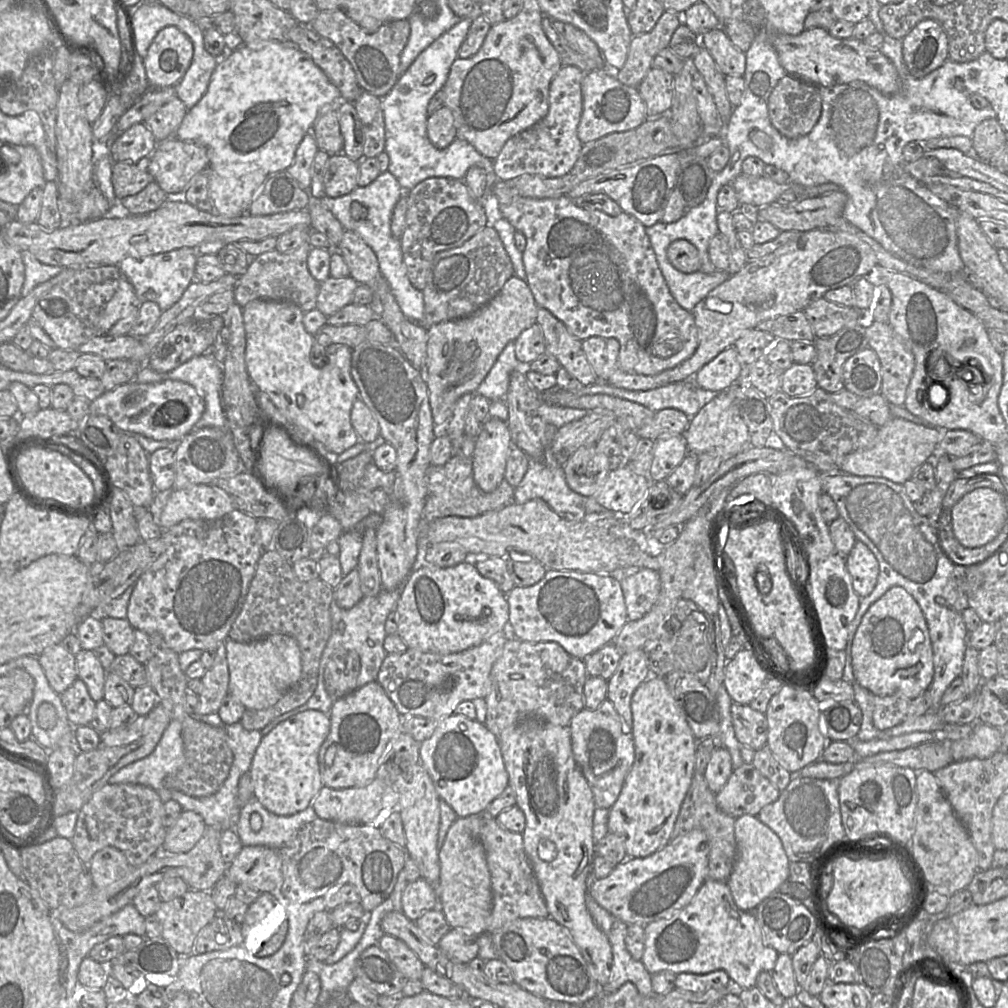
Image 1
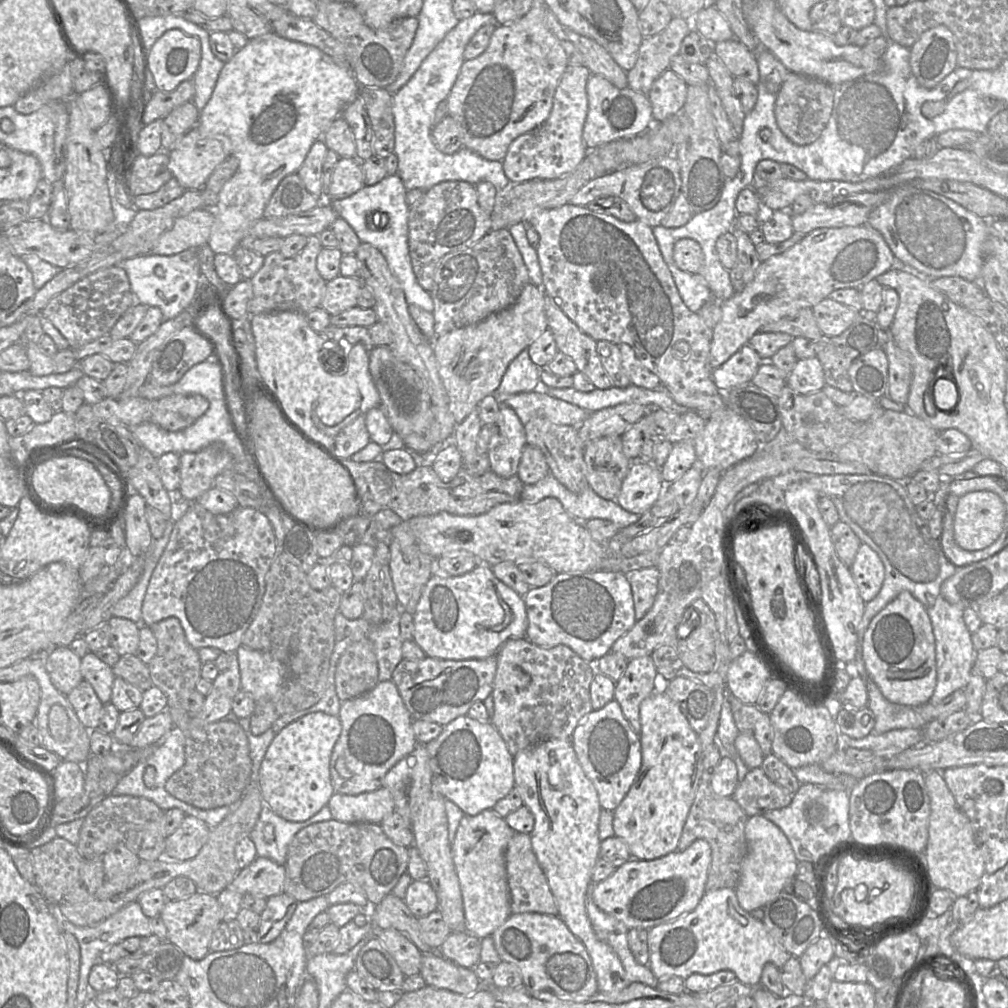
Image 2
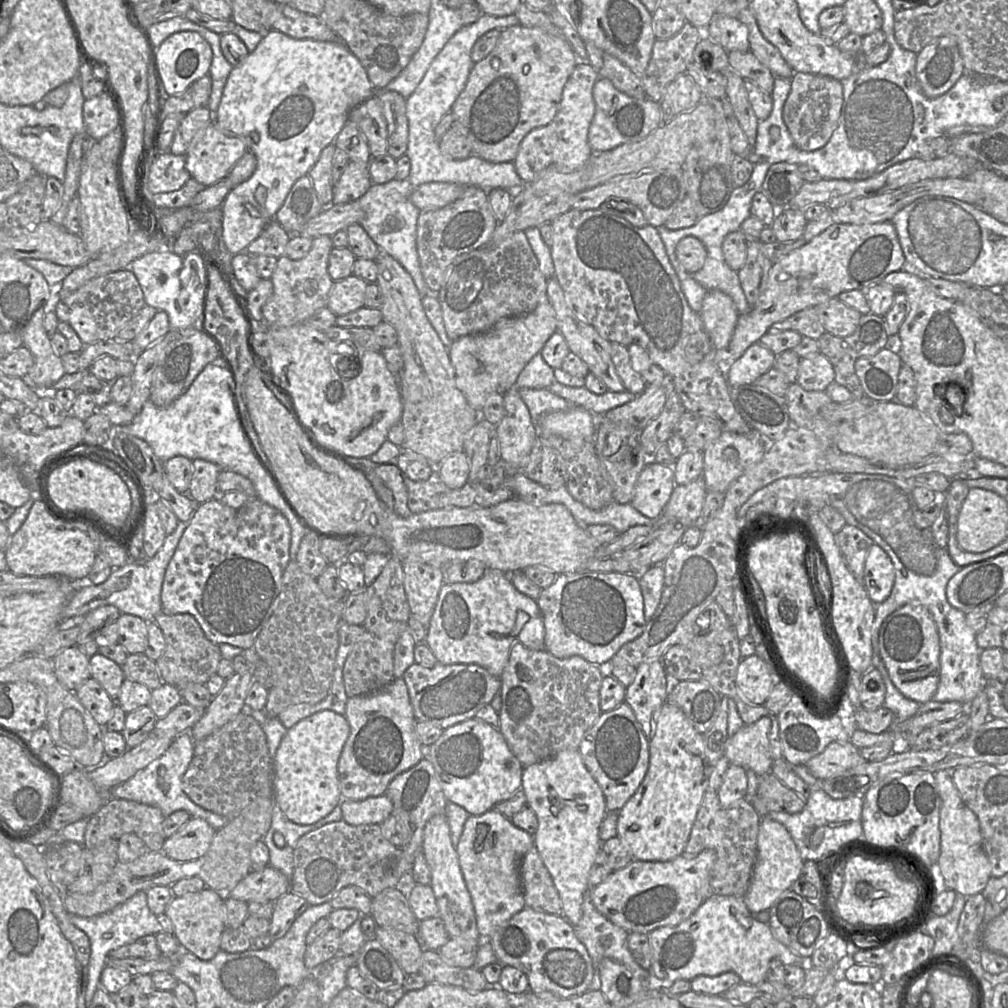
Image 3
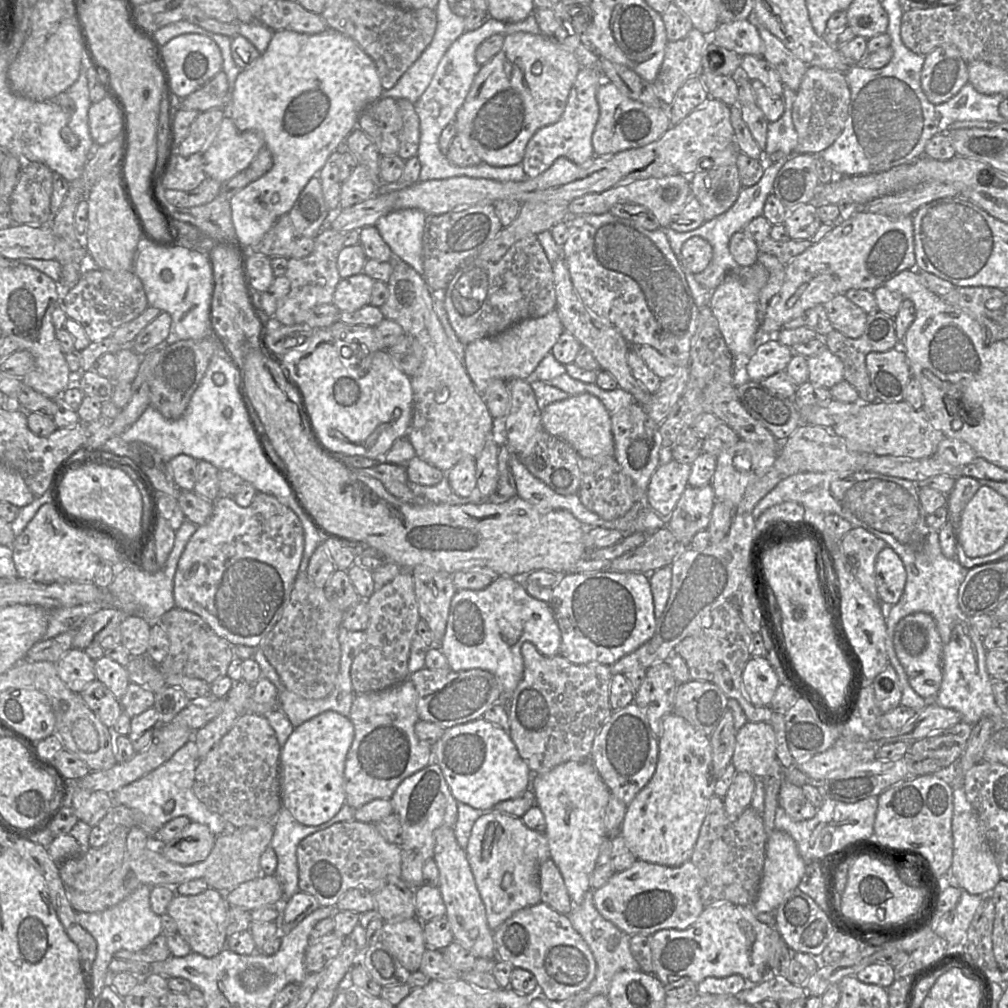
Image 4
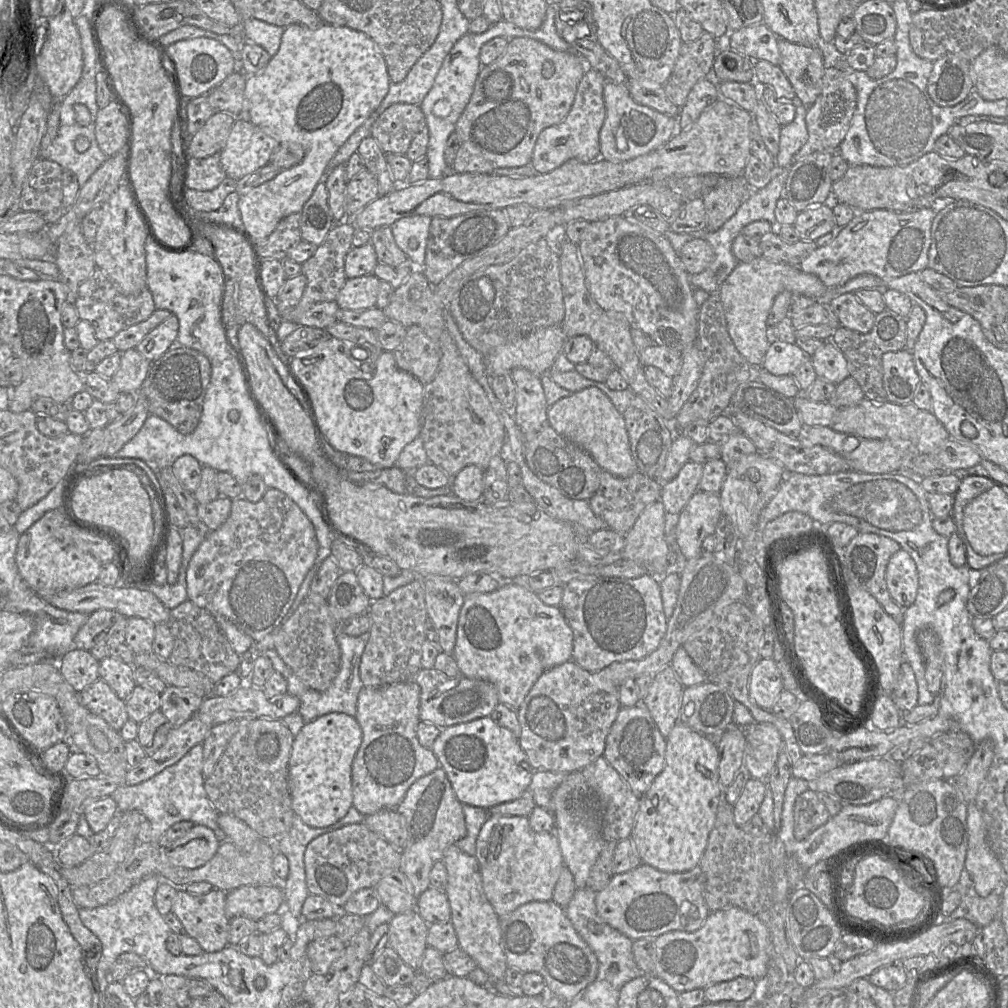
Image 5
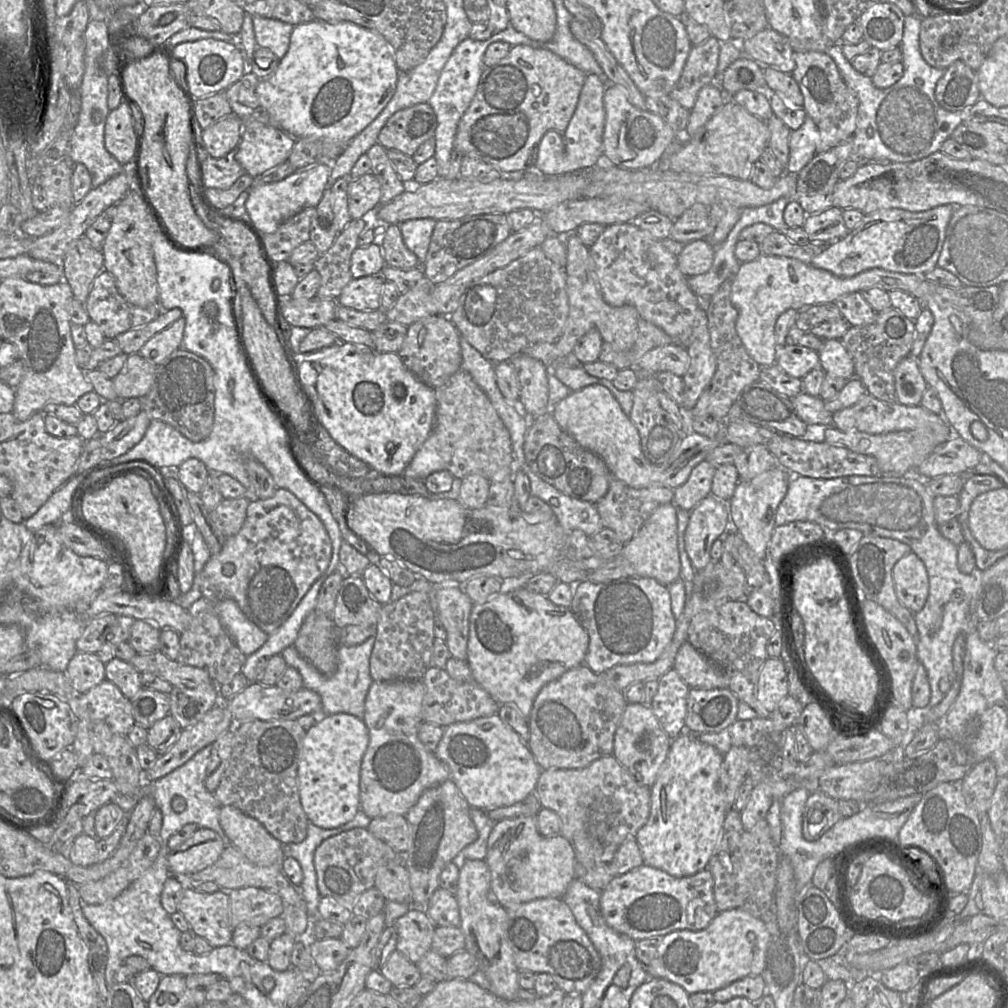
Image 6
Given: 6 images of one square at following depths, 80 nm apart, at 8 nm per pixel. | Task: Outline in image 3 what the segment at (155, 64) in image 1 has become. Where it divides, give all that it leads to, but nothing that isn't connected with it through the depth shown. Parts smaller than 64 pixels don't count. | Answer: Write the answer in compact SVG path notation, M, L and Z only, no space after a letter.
M176 32L167 37L156 49L156 61L162 89L168 96L182 94L194 81L209 73L212 49L209 43L196 32Z

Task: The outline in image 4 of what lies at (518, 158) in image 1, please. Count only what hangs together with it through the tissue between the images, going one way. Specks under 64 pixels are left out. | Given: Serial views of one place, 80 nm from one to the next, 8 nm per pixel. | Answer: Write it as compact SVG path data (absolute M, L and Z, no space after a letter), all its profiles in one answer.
M581 67L570 90L562 116L555 123L540 128L527 143L521 162L527 178L543 173L559 157L583 165L595 156L592 135L599 118L597 89L604 80L598 68Z

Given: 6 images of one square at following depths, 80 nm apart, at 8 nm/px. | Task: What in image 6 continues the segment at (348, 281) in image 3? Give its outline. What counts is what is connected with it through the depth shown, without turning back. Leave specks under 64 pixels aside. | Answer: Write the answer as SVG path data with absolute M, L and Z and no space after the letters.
M380 275L352 279L337 298L337 304L358 311L379 310L383 284Z

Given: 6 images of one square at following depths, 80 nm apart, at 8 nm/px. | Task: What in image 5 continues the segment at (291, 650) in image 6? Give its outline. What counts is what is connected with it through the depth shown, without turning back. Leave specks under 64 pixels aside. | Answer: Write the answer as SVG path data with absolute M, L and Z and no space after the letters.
M340 631L338 632L338 644L341 651L341 668L332 685L325 691L320 692L306 687L283 662L274 649L262 653L262 655L266 655L271 659L275 672L282 674L287 680L287 693L299 699L300 705L297 712L305 722L312 721L319 716L331 712L341 712L352 717L356 715L358 696L363 688L363 683L360 678L360 663L362 654L369 640L369 633L366 632L354 637Z

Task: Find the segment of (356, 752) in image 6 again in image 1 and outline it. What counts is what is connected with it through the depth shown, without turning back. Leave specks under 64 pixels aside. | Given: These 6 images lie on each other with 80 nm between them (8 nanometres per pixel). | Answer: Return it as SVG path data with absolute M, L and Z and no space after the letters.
M307 710L282 721L265 735L252 760L254 798L269 812L291 816L311 806L324 786L319 769L319 752L331 730L329 714Z

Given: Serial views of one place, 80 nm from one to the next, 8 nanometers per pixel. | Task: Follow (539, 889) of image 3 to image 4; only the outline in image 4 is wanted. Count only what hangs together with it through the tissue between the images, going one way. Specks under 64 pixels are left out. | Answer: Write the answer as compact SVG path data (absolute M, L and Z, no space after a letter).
M551 859L544 861L539 867L539 884L541 903L547 904L560 914L569 915L574 905L563 877Z

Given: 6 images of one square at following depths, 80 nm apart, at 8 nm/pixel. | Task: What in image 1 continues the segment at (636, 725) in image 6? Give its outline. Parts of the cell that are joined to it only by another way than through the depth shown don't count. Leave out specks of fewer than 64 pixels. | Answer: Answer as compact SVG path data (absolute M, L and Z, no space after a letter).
M608 699L596 709L582 709L573 716L568 727L575 761L592 790L596 807L610 809L619 797L625 778L635 760L631 734Z

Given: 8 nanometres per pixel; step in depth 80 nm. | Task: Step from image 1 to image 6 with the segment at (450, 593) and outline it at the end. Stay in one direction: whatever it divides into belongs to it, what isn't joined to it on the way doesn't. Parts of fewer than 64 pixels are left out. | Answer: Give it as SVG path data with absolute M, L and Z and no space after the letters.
M526 587L512 590L509 592L501 592L486 603L474 604L469 619L469 637L467 645L467 660L471 668L472 675L476 684L481 686L488 692L498 704L515 705L526 718L529 716L533 702L539 691L549 682L559 678L566 671L584 664L584 659L589 646L589 636L584 627L580 624L570 608L556 605L552 603L547 596L529 591Z

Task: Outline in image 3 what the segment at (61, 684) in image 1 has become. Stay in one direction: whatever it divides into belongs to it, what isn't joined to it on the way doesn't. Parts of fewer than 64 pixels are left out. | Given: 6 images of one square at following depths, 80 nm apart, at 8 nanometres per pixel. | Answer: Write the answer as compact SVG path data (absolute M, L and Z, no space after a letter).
M76 646L60 651L52 659L52 663L58 681L71 692L75 692L81 684L91 678L89 658Z

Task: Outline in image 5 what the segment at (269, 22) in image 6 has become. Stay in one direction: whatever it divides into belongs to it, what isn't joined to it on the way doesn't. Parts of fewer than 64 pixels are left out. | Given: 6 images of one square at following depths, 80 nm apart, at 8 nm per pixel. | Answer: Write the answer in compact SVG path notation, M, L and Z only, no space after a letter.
M242 18L245 37L274 56L280 47L285 27L266 23L255 18Z

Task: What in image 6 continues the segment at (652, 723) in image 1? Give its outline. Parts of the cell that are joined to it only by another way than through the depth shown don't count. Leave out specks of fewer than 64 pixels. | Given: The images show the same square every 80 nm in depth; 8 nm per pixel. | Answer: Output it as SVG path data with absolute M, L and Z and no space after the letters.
M687 731L672 739L668 756L651 786L651 810L646 824L636 834L644 864L660 869L674 877L687 877L705 870L717 848L727 813L722 798L720 768L723 755L712 745L700 741Z

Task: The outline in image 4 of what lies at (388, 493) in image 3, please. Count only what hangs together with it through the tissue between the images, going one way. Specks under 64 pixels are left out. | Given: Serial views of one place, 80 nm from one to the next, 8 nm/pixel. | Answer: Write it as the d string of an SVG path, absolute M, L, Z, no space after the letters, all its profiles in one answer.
M378 462L373 467L353 469L353 471L379 480L391 495L404 502L414 503L414 495L407 485L405 466Z

